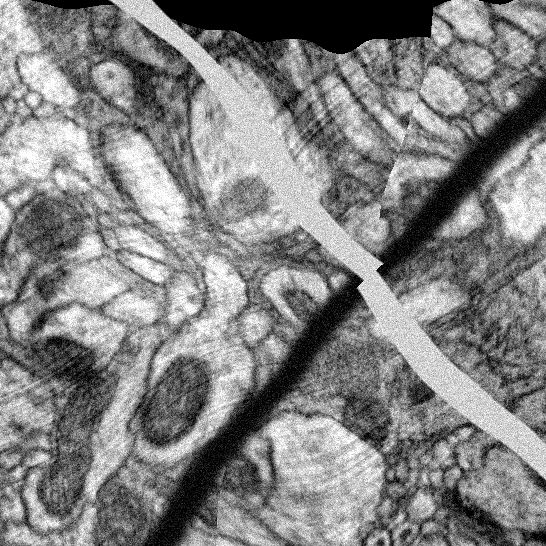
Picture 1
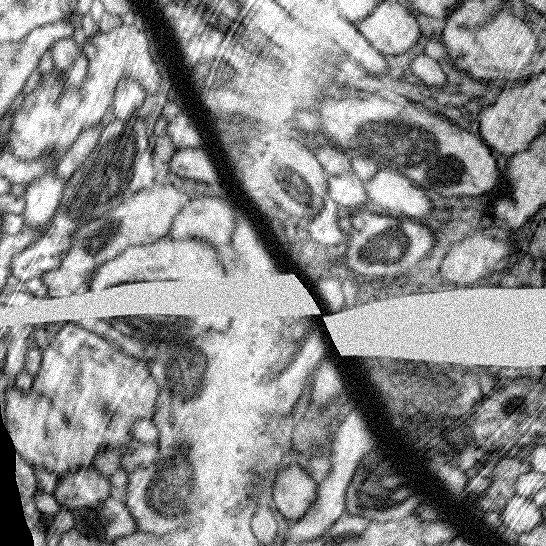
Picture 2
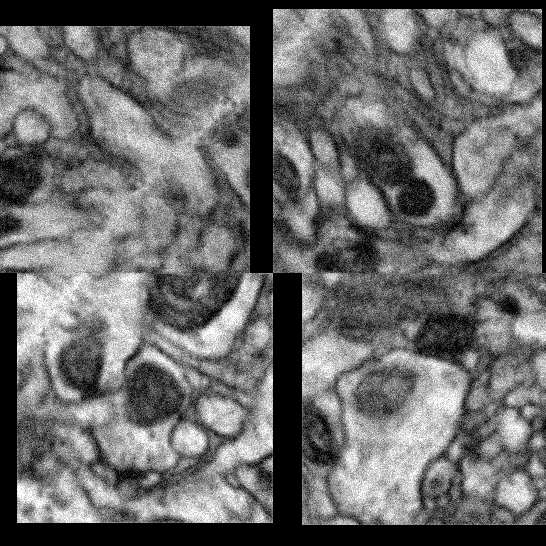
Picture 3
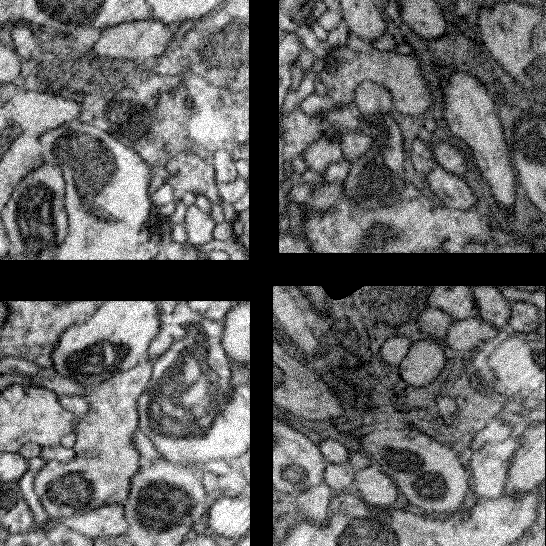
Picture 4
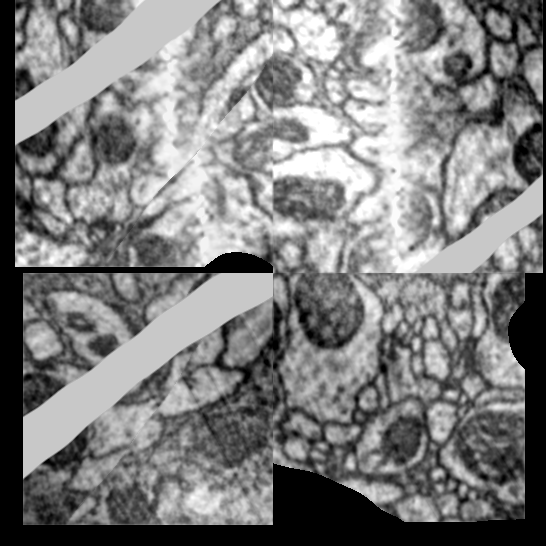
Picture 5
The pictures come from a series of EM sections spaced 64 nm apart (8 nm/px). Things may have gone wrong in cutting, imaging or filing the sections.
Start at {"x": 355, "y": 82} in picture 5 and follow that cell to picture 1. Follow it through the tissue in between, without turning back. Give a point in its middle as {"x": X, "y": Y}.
{"x": 137, "y": 241}

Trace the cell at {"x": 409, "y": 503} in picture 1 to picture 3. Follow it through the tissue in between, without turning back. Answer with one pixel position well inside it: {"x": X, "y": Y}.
{"x": 515, "y": 435}

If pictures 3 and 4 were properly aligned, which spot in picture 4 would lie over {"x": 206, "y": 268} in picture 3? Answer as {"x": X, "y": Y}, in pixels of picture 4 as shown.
{"x": 213, "y": 307}

